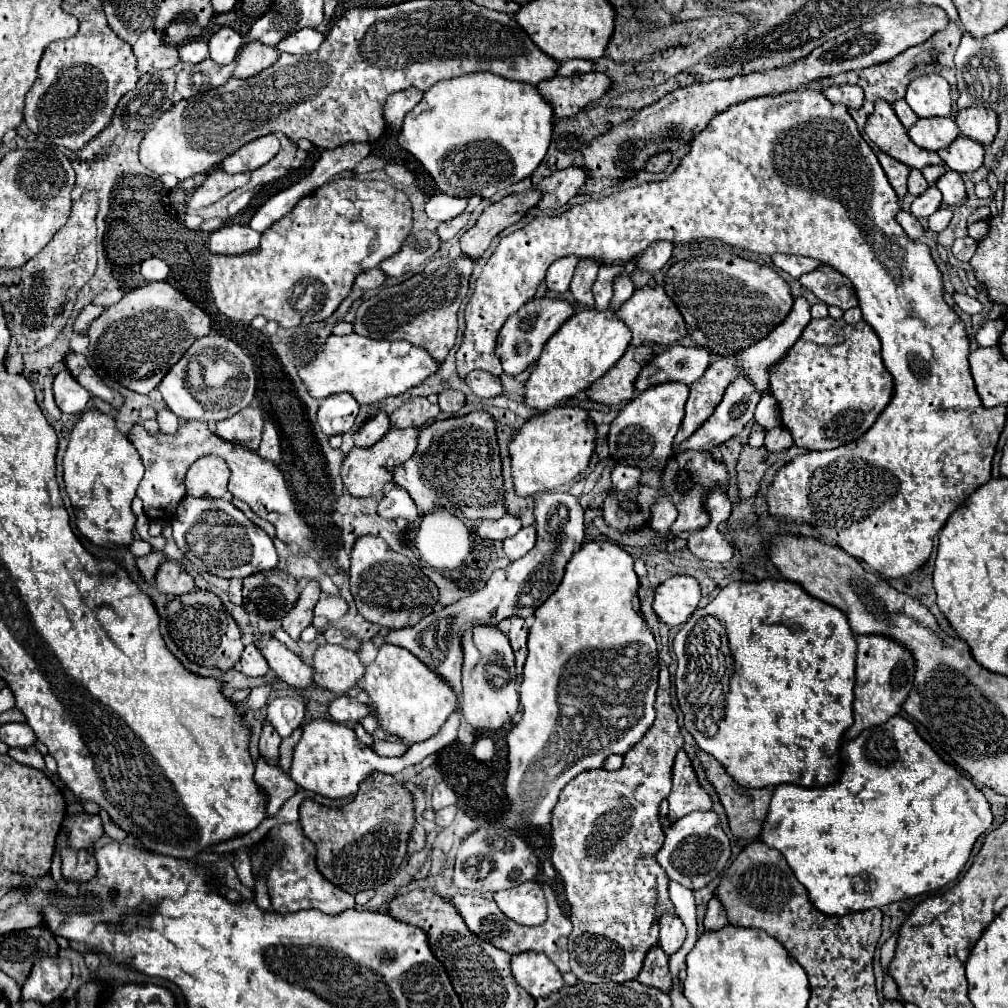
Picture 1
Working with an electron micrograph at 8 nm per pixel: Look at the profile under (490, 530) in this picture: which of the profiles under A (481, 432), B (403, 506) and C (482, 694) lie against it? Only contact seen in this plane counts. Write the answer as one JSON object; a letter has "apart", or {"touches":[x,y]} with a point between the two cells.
{"A":{"touches":[491,519]},"B":"apart","C":"apart"}

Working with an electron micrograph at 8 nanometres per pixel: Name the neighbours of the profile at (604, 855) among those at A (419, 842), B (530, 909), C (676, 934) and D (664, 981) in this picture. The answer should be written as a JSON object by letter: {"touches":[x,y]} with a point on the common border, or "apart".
{"A":"apart","B":"apart","C":{"touches":[658,922]},"D":{"touches":[644,957]}}

